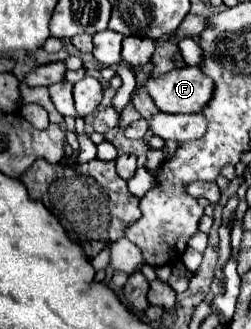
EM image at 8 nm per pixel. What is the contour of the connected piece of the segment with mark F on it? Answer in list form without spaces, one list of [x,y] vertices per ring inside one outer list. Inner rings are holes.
[[[176,67],[160,77],[150,75],[144,87],[164,113],[200,113],[212,97],[212,79],[198,67]]]

